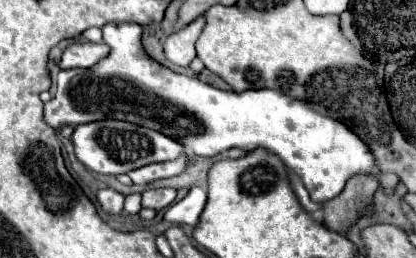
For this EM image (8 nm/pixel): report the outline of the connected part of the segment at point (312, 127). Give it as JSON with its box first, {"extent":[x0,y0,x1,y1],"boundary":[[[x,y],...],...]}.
{"extent":[43,23,377,203],"boundary":[[[107,23],[103,27],[103,39],[111,47],[111,53],[89,69],[59,71],[57,95],[48,102],[43,101],[46,123],[53,129],[61,129],[63,125],[77,127],[81,123],[91,123],[91,121],[101,121],[101,119],[129,121],[129,123],[165,133],[167,137],[179,141],[189,153],[195,153],[201,157],[213,157],[233,147],[239,147],[243,151],[255,151],[261,147],[277,155],[287,165],[289,171],[301,177],[305,189],[309,191],[311,201],[315,203],[325,203],[337,197],[343,191],[345,181],[351,175],[377,169],[367,145],[361,143],[361,139],[343,123],[331,117],[319,115],[307,103],[293,99],[289,95],[281,95],[279,91],[273,91],[273,89],[257,89],[257,91],[251,89],[243,93],[221,91],[207,83],[201,83],[199,79],[177,75],[169,71],[167,67],[159,65],[157,61],[153,61],[143,51],[141,33],[143,29],[137,23]]]}

